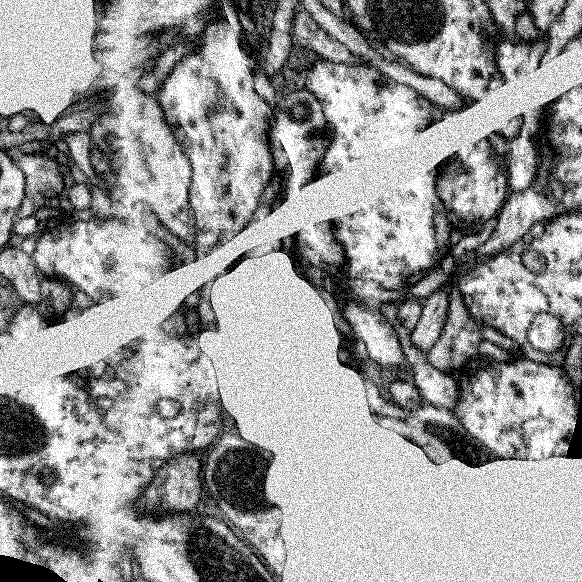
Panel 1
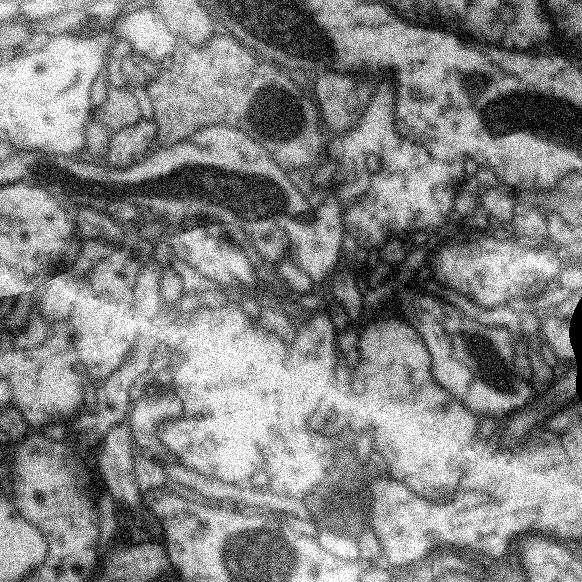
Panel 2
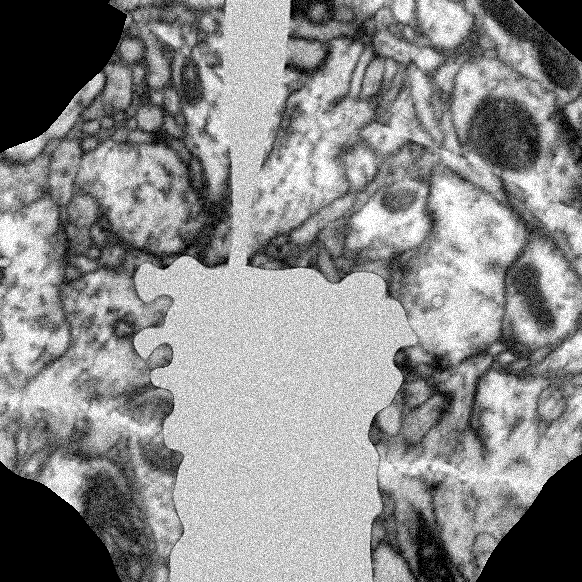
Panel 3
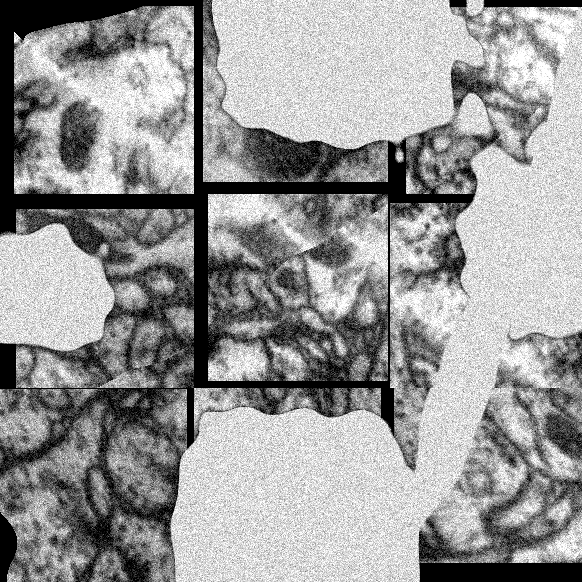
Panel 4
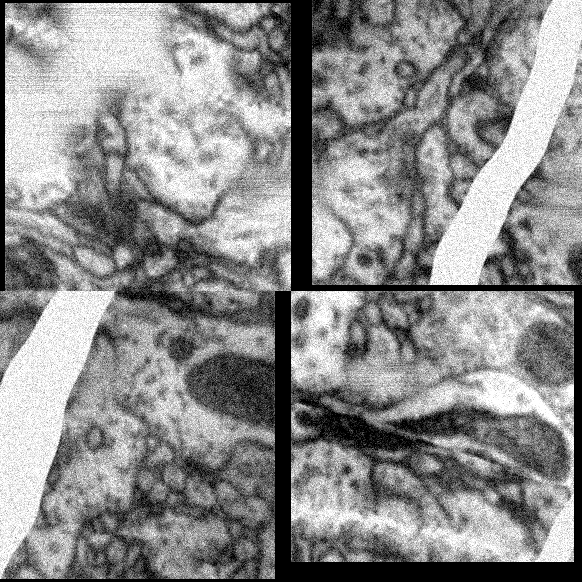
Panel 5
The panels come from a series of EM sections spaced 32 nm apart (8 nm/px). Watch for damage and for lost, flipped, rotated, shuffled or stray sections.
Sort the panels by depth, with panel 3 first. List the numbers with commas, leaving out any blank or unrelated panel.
3, 4, 1, 5, 2

